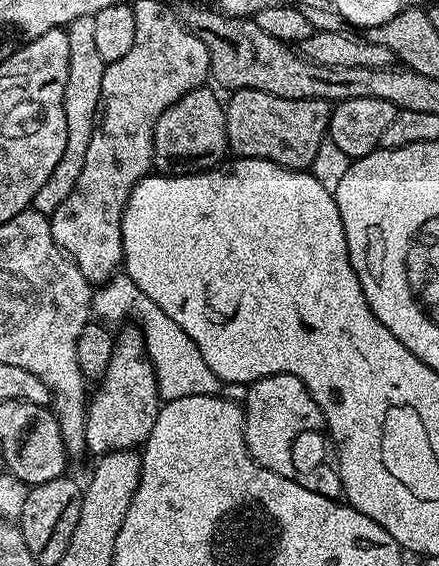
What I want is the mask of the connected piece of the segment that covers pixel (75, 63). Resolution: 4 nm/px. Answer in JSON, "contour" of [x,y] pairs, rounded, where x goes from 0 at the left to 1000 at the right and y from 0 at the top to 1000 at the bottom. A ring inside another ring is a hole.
{"contour":[[[191,30],[169,34],[150,46],[159,69],[159,133],[150,133],[150,161],[146,163],[146,194],[150,196],[150,267],[141,267],[141,281],[132,295],[114,307],[114,316],[96,323],[87,345],[77,345],[71,367],[80,375],[116,380],[128,367],[169,337],[169,323],[178,323],[178,309],[187,309],[187,288],[196,288],[196,260],[205,260],[205,239],[219,223],[219,203],[228,198],[228,170],[232,168],[232,133],[239,110],[223,97],[223,83],[214,76],[214,34]]]}

